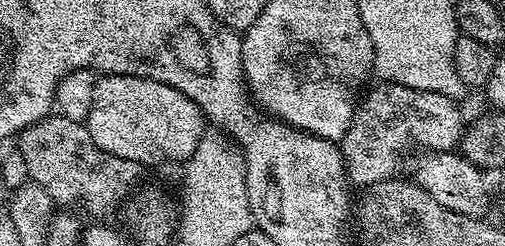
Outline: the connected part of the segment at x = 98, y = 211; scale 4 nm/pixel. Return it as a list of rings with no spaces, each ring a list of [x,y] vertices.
[[[52,114],[20,132],[17,143],[19,143],[17,151],[21,154],[21,158],[25,158],[25,166],[29,170],[30,183],[44,188],[56,205],[75,206],[71,204],[80,204],[89,215],[95,216],[91,218],[99,222],[106,221],[108,219],[106,216],[113,215],[118,208],[122,209],[127,197],[140,183],[140,181],[138,182],[139,172],[141,172],[140,165],[101,150],[97,146],[97,142],[93,142],[86,123],[78,124],[64,116]]]

